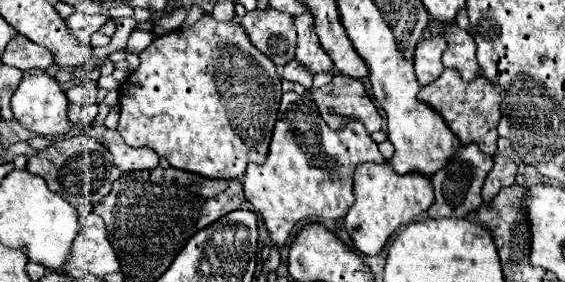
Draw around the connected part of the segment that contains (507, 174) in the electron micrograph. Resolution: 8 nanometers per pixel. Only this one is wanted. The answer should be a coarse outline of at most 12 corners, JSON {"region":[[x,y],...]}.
{"region":[[494,158],[482,188],[484,206],[492,206],[498,192],[514,184],[516,164]]}

